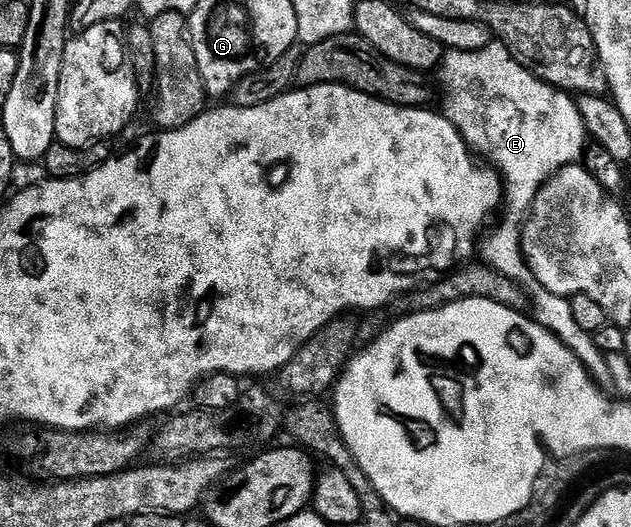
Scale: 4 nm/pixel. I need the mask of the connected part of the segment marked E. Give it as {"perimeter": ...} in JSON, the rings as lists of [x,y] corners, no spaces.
{"perimeter":[[[492,43],[486,45],[481,51],[457,51],[456,49],[450,50],[445,57],[445,69],[447,65],[447,74],[443,77],[443,106],[441,106],[441,112],[444,117],[448,117],[453,123],[453,127],[458,129],[459,134],[463,137],[463,140],[467,142],[468,146],[476,154],[484,153],[488,157],[490,164],[494,166],[500,177],[503,178],[503,195],[505,198],[505,210],[507,209],[507,218],[503,221],[503,226],[500,229],[495,229],[491,234],[488,232],[486,236],[482,238],[481,241],[481,253],[483,249],[482,260],[486,264],[490,265],[492,269],[496,269],[501,275],[505,275],[513,283],[517,283],[520,289],[527,294],[530,304],[533,306],[535,304],[535,313],[533,312],[534,320],[538,321],[540,325],[545,326],[553,336],[557,339],[561,339],[561,343],[565,343],[565,347],[569,347],[569,351],[573,351],[573,355],[577,355],[577,359],[585,367],[585,371],[589,374],[592,379],[594,379],[596,385],[604,391],[611,391],[615,389],[615,377],[611,373],[611,368],[607,362],[607,354],[604,353],[597,347],[597,343],[594,342],[592,334],[586,333],[580,325],[576,323],[573,319],[573,311],[571,310],[570,300],[566,297],[558,297],[553,295],[550,291],[546,289],[541,282],[535,278],[533,271],[529,267],[526,257],[523,256],[523,230],[521,226],[524,224],[525,218],[530,210],[531,204],[535,202],[535,196],[539,194],[539,188],[546,181],[549,180],[552,175],[557,171],[564,169],[566,165],[577,165],[584,160],[585,154],[589,148],[589,136],[586,129],[585,123],[582,121],[582,115],[579,114],[578,107],[576,105],[576,98],[570,93],[564,93],[561,89],[554,89],[552,85],[547,84],[546,81],[537,79],[533,76],[530,71],[525,67],[521,67],[521,63],[517,63],[517,59],[513,59],[513,55],[508,49],[504,47],[501,43]]]}

